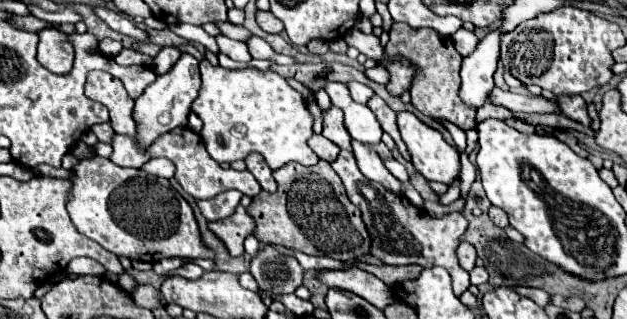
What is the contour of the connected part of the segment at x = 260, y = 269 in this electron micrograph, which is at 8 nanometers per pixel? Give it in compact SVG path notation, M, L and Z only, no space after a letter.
M261 247L261 249L259 249L259 253L257 253L257 255L253 257L253 261L251 261L249 273L257 279L259 289L273 291L273 293L293 293L293 291L301 285L301 279L303 279L303 269L301 269L301 265L299 265L293 257L285 257L285 255L277 253L277 251L271 249L271 247Z

